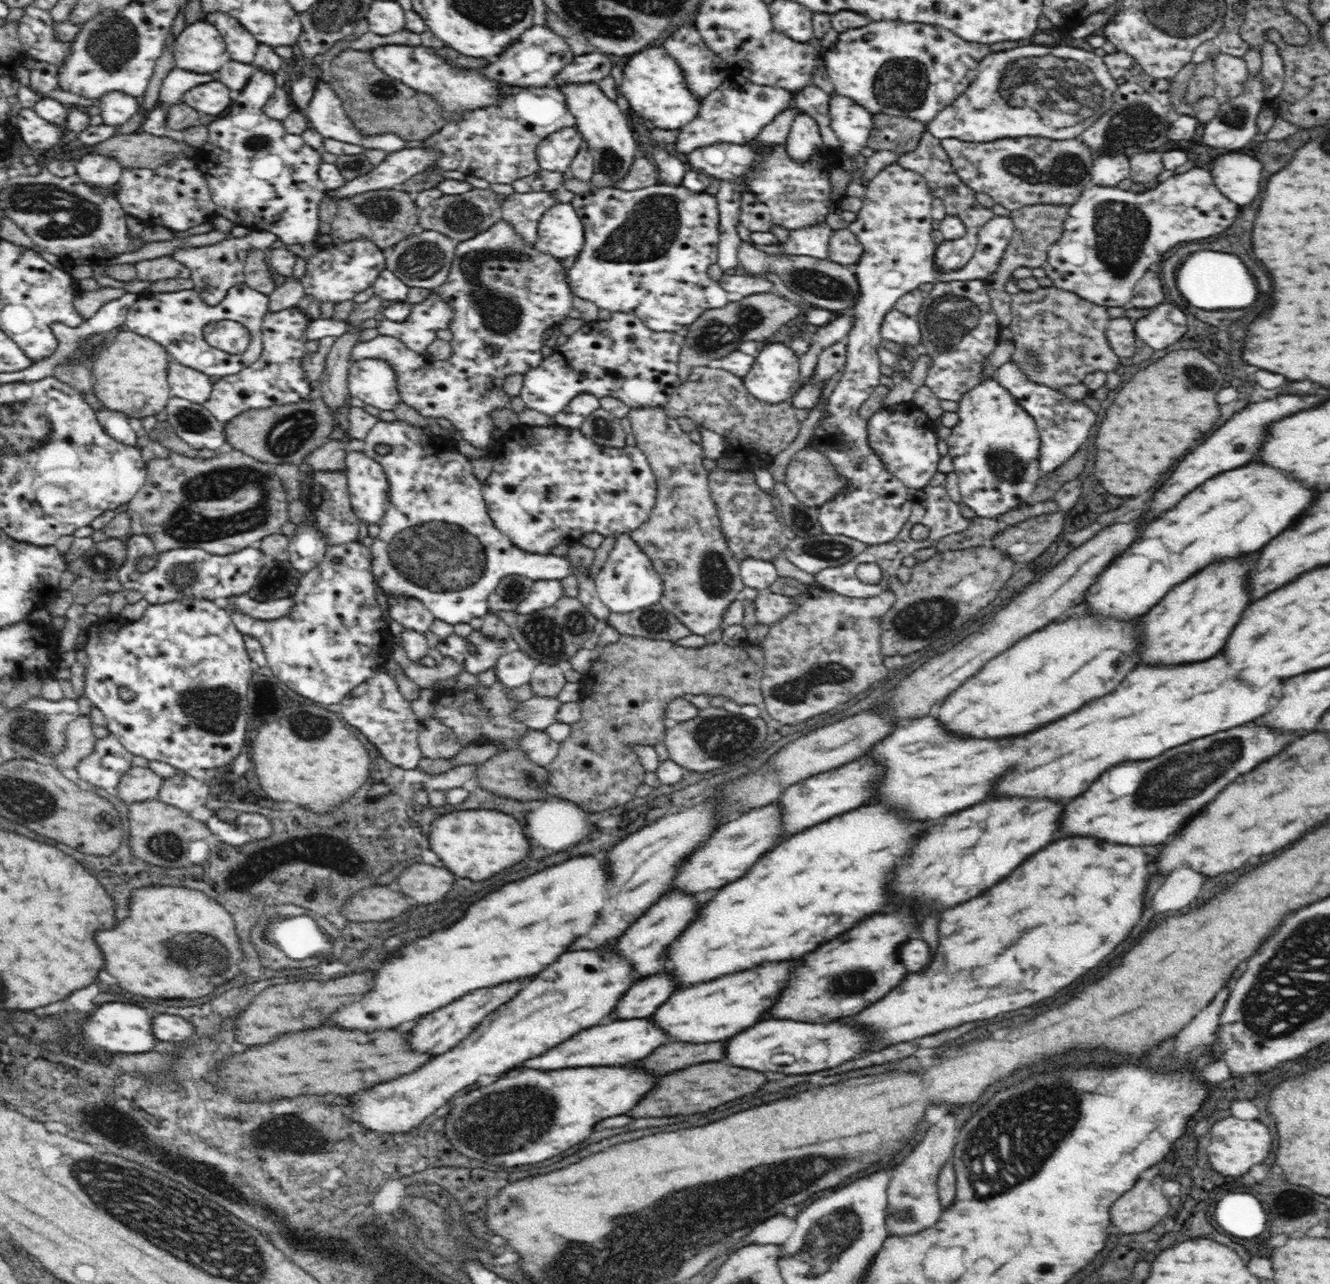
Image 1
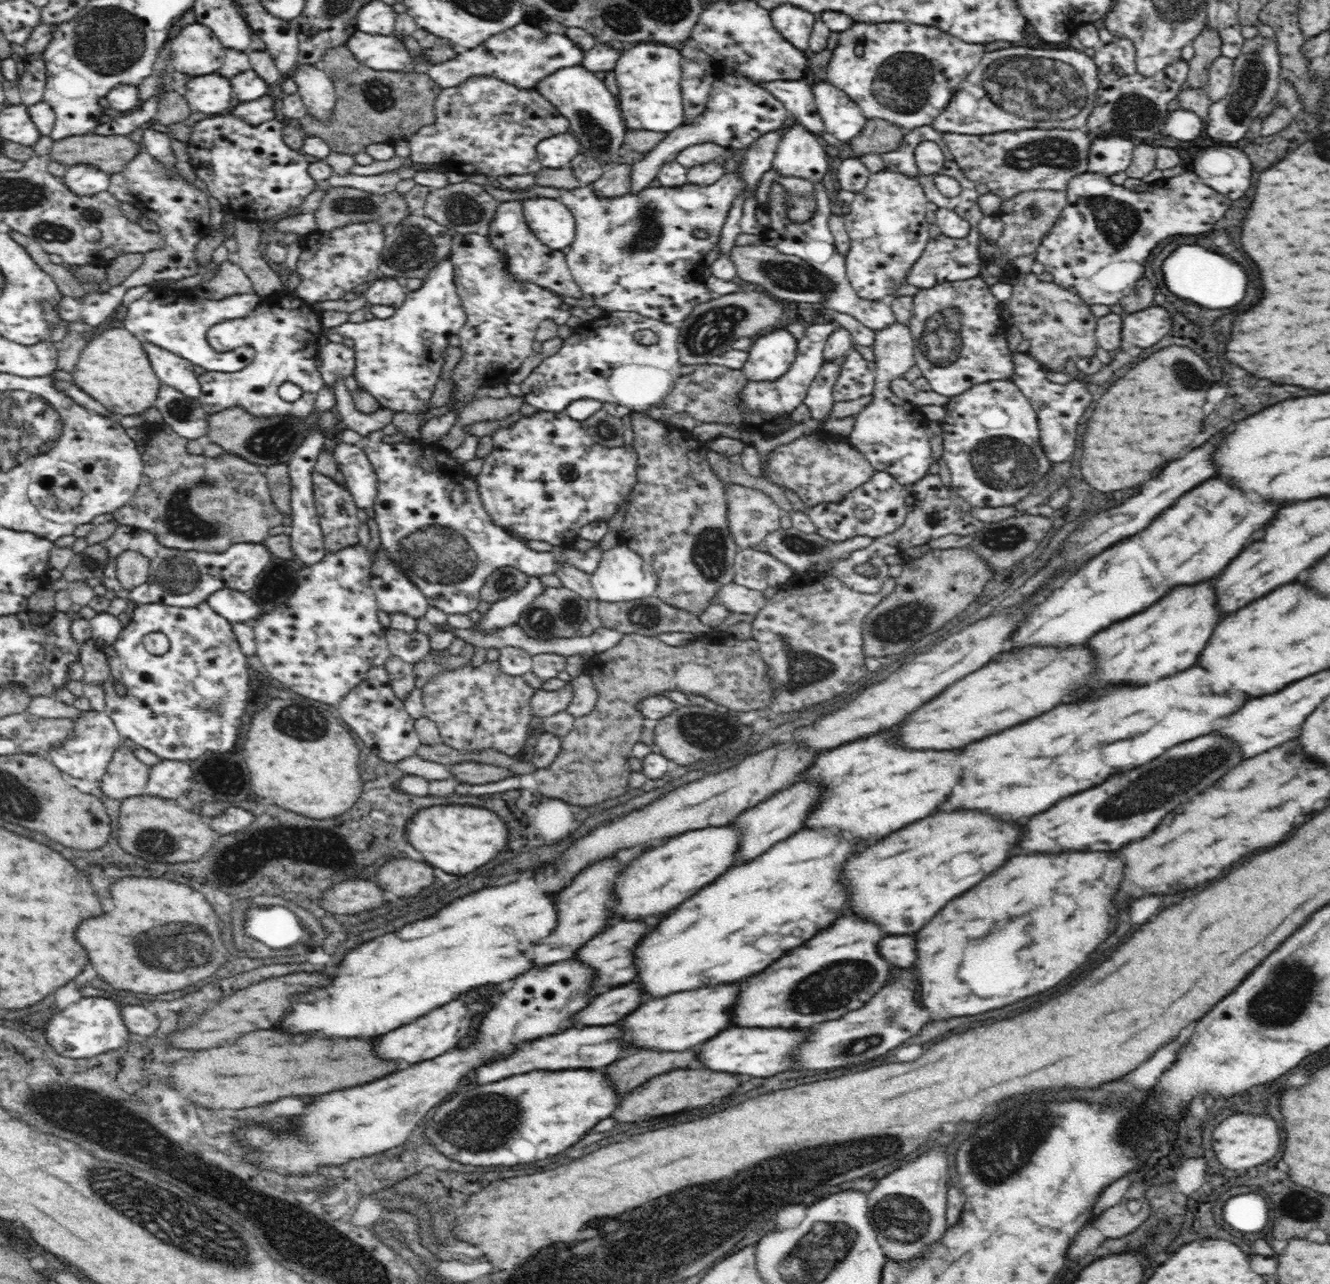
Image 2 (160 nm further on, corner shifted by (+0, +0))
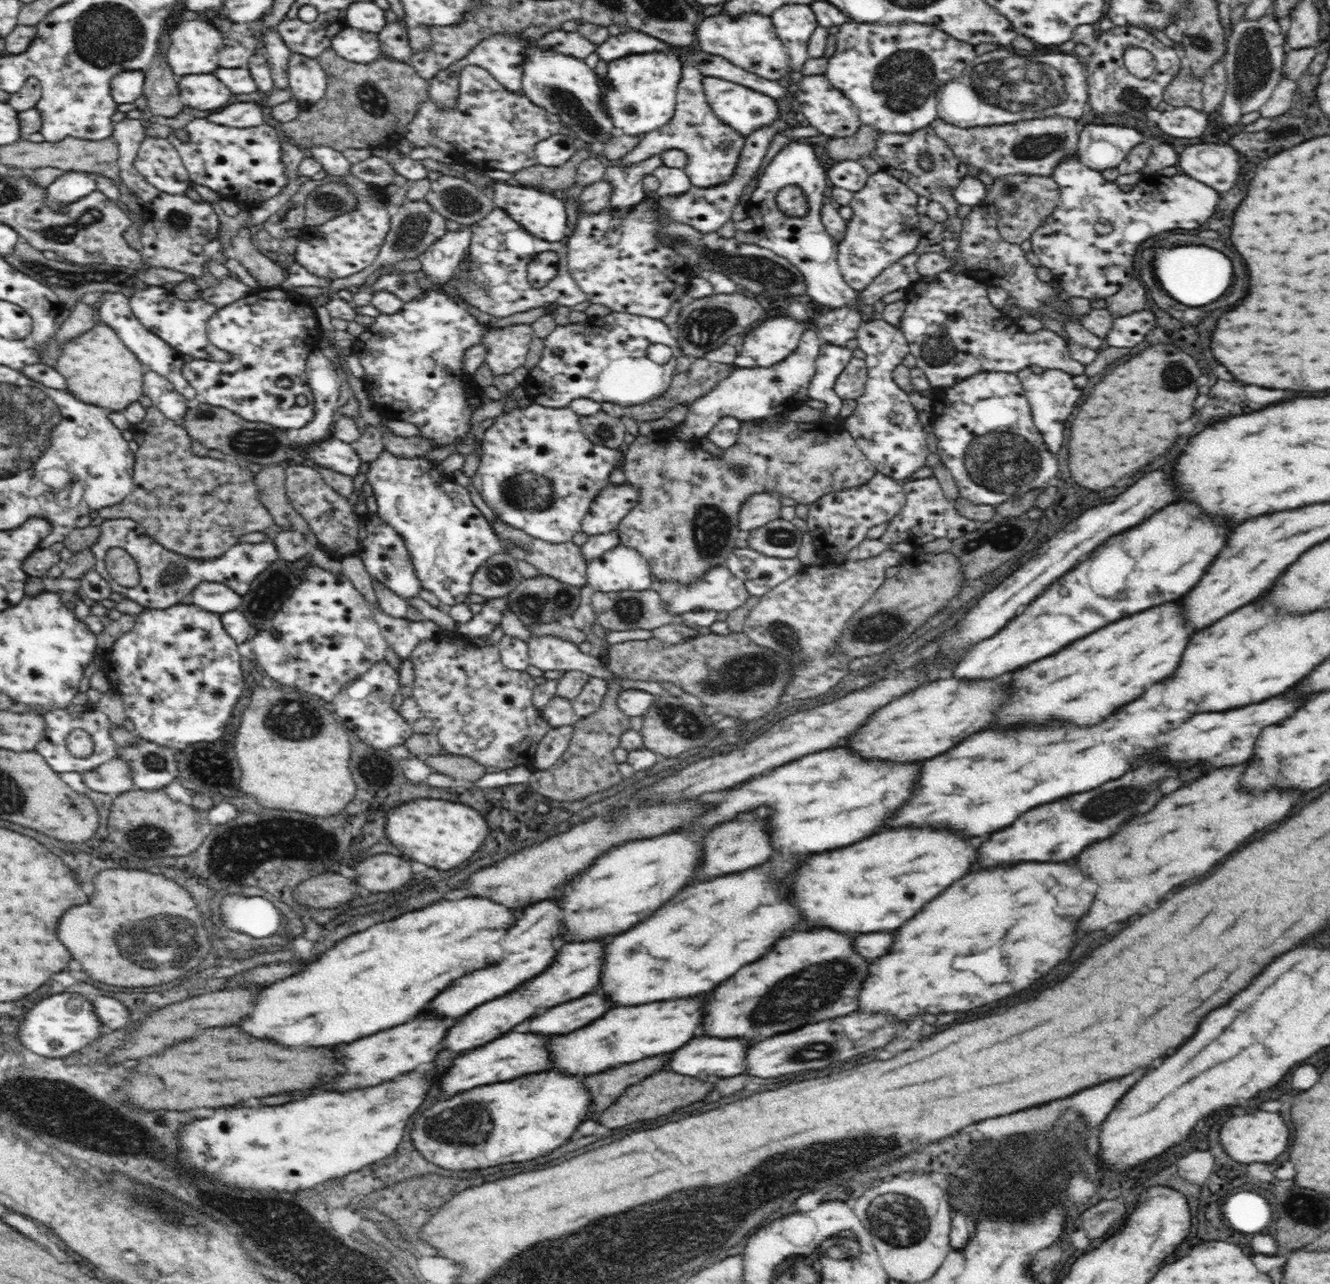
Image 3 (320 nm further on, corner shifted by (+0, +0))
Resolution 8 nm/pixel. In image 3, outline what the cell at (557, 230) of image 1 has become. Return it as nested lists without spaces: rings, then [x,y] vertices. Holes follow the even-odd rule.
[[[498,182],[493,188],[492,199],[495,207],[506,212],[507,216],[517,221],[529,234],[534,234],[542,240],[559,242],[565,240],[569,234],[566,226],[568,216],[560,194],[530,186]]]

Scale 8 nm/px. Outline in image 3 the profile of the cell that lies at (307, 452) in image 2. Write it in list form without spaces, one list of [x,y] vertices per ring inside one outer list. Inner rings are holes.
[[[320,347],[310,352],[307,359],[306,376],[315,398],[315,413],[311,423],[294,432],[297,444],[316,442],[332,436],[334,411],[339,408],[338,400],[341,394],[341,378],[336,366]]]

